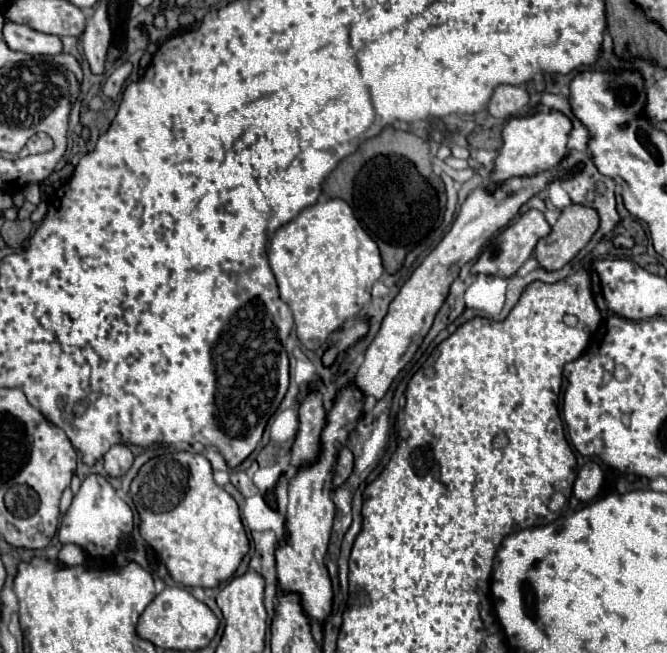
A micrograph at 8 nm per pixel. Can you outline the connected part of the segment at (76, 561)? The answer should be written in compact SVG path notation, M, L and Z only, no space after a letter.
M65 544L57 554L57 562L65 566L79 566L85 562L85 552L75 544Z

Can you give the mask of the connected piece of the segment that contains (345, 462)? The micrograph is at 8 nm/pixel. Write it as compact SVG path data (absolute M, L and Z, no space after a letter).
M341 448L339 458L337 458L337 466L335 466L335 476L333 476L333 484L335 488L341 486L353 472L353 454L349 448Z

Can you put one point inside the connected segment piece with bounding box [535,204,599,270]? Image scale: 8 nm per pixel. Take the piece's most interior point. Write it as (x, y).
(576, 224)

